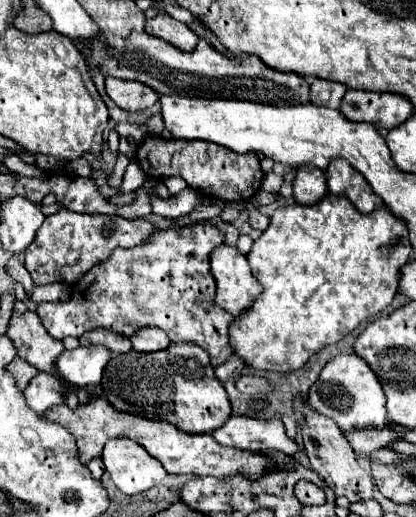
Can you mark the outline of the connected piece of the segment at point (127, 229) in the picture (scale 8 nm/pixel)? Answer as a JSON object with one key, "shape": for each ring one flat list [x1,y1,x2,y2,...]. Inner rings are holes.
{"shape":[[63,208,45,218,35,242,25,252,25,268,35,284,53,284,63,280,71,286,81,278,81,274,91,270,91,266,107,260,115,248,139,246,149,240,155,230,157,228,145,218,125,220,107,214,79,214]]}

